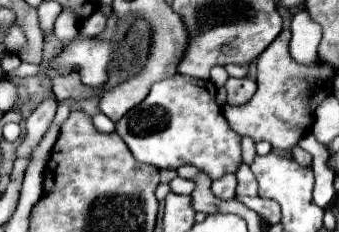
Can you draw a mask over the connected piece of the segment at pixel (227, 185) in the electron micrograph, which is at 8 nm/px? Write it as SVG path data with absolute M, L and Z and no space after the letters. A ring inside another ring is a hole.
M225 175L223 179L213 181L213 193L219 199L233 199L235 197L235 187L237 187L237 179L235 175Z

